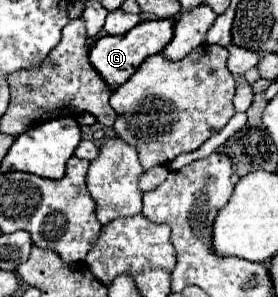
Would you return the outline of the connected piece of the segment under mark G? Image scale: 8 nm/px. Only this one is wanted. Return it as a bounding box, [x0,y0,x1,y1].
[90,19,174,89]

